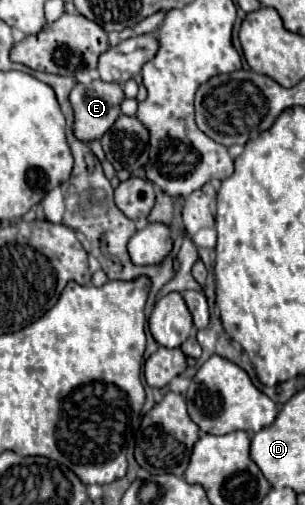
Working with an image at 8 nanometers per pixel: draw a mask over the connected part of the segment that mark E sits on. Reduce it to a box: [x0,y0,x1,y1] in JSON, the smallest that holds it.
[71,80,123,142]

